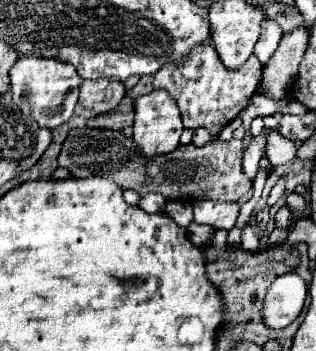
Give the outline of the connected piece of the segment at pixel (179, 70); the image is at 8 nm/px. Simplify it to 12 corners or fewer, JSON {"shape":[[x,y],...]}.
{"shape":[[213,43],[141,77],[135,99],[165,89],[185,127],[217,135],[257,93],[251,55],[225,69]]}

